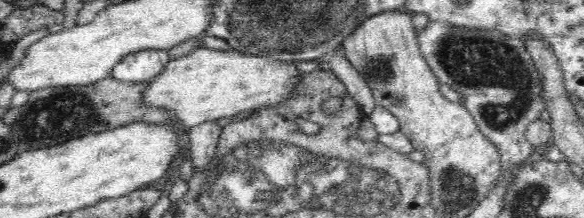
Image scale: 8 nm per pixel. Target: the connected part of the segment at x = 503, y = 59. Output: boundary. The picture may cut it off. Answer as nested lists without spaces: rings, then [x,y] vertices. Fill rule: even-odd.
[[[433,21],[418,34],[418,41],[437,81],[461,95],[460,104],[474,118],[479,132],[499,151],[502,169],[516,171],[528,162],[534,146],[527,141],[527,126],[546,116],[547,101],[543,99],[539,69],[535,69],[524,42],[498,30],[467,29]]]

